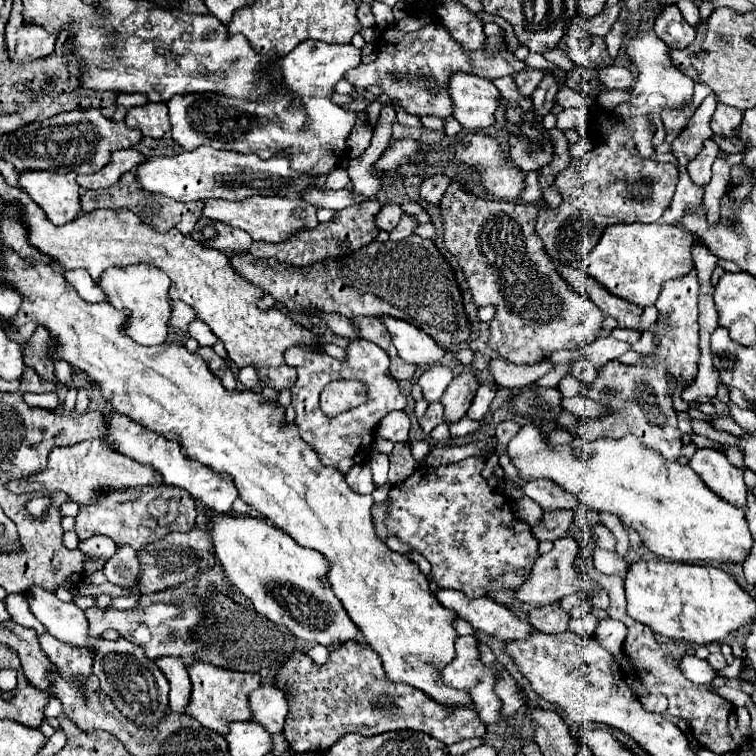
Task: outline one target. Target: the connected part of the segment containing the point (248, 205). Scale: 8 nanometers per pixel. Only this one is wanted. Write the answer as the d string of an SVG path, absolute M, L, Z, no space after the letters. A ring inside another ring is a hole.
M249 197L247 201L223 201L223 199L211 199L205 201L203 215L227 225L235 225L237 229L243 229L251 235L253 241L267 241L267 243L279 243L287 237L295 235L301 229L313 229L319 225L315 217L317 207L303 201L303 199L287 199L287 197Z

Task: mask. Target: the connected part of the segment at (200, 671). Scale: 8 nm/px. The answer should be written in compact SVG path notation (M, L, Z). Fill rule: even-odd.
M191 661L187 671L193 683L193 691L185 713L195 717L203 727L215 733L227 735L231 721L247 721L247 717L251 717L251 711L247 709L247 697L251 691L255 691L261 685L259 675L239 673L239 671L215 667L211 663L201 663L201 661Z

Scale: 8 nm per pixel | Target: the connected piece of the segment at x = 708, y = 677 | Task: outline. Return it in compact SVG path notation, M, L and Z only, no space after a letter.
M685 655L681 659L681 673L695 685L709 685L717 677L717 671L707 661L693 655Z

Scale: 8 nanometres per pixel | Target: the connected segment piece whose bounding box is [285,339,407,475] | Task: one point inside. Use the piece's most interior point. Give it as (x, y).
(343, 441)

